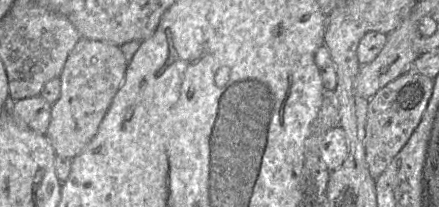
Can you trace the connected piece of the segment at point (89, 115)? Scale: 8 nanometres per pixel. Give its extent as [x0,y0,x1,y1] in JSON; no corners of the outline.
[46,38,127,159]

